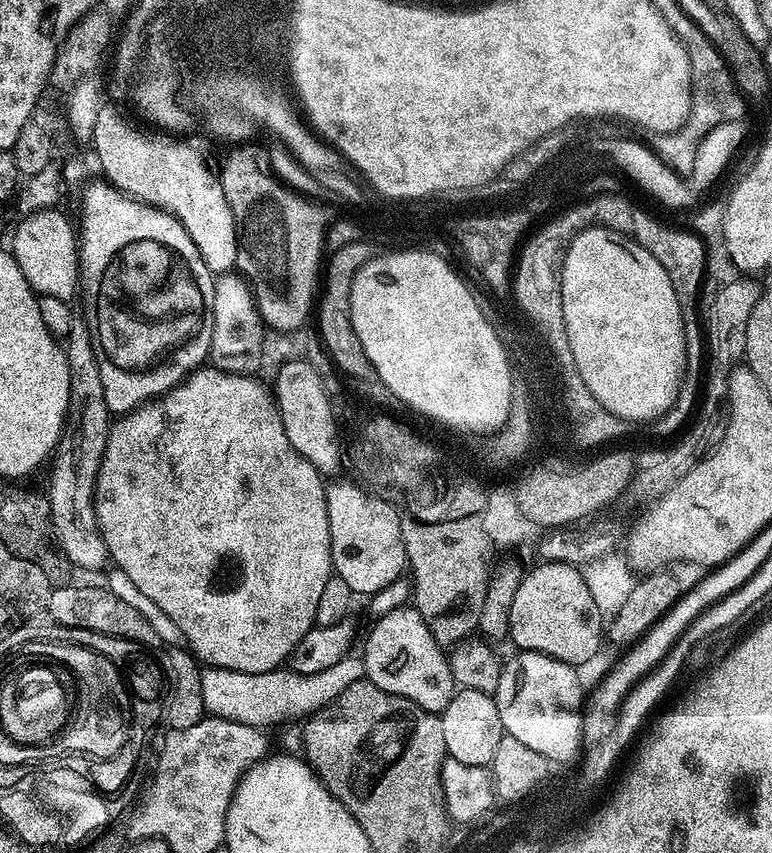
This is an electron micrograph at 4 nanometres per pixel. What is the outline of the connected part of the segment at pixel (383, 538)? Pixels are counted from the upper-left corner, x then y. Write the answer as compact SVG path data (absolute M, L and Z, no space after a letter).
M336 480L324 489L326 494L326 514L330 522L330 542L332 543L332 566L335 575L350 586L354 594L360 592L364 598L371 597L372 593L382 590L390 582L399 579L406 568L404 543L402 542L402 516L398 514L397 505L383 500L373 494L367 487L359 483L351 484L348 480Z

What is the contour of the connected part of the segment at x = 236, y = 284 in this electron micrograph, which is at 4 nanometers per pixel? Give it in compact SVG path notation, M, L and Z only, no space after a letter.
M220 274L215 277L214 286L214 330L210 342L210 356L214 366L220 372L234 376L252 376L259 370L256 360L248 360L256 356L264 348L264 332L266 325L260 318L256 308L256 300L247 281L239 274Z

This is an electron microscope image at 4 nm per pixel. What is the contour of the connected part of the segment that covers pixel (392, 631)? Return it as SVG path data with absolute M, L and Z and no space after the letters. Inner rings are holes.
M405 606L390 610L375 623L362 649L365 677L382 690L422 706L422 710L443 712L458 686L452 677L449 657L434 642L434 634L430 634L422 614L415 606Z

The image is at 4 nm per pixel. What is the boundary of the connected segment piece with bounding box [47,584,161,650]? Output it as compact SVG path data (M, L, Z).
M75 584L55 587L48 599L48 614L55 623L66 628L82 628L116 636L123 640L132 640L141 647L153 650L161 647L158 634L150 622L118 595L114 595L106 586L74 586Z

